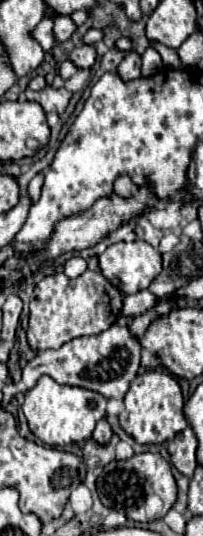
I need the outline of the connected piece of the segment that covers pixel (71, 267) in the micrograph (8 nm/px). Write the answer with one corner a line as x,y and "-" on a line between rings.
72,257
72,259
68,259
66,265
64,265
64,275
68,275
70,279
76,279
76,277
80,277
86,269
88,269
88,267
86,267
86,261
84,261
82,257

